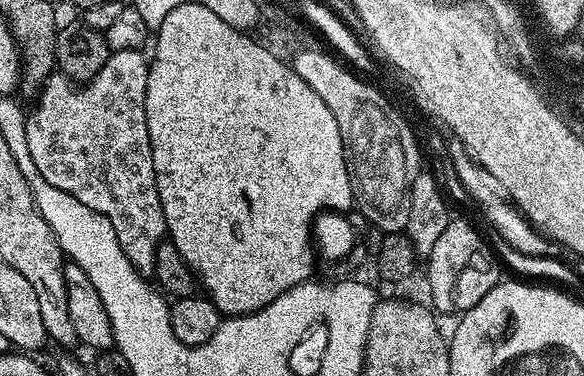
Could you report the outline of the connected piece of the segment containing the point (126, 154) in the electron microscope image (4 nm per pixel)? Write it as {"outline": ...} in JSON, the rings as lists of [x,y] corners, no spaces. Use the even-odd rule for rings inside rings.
{"outline":[[[142,49],[111,50],[101,70],[82,84],[60,72],[53,72],[39,87],[34,99],[35,107],[26,111],[25,144],[29,148],[29,156],[33,156],[33,164],[37,164],[37,172],[41,172],[41,176],[45,176],[53,188],[69,192],[69,196],[81,200],[85,208],[93,208],[93,212],[105,216],[105,220],[113,224],[121,252],[125,252],[125,256],[140,274],[147,276],[154,271],[155,253],[165,241],[167,225],[157,192],[153,152],[145,116],[149,62],[145,54],[143,58],[143,53]]]}

